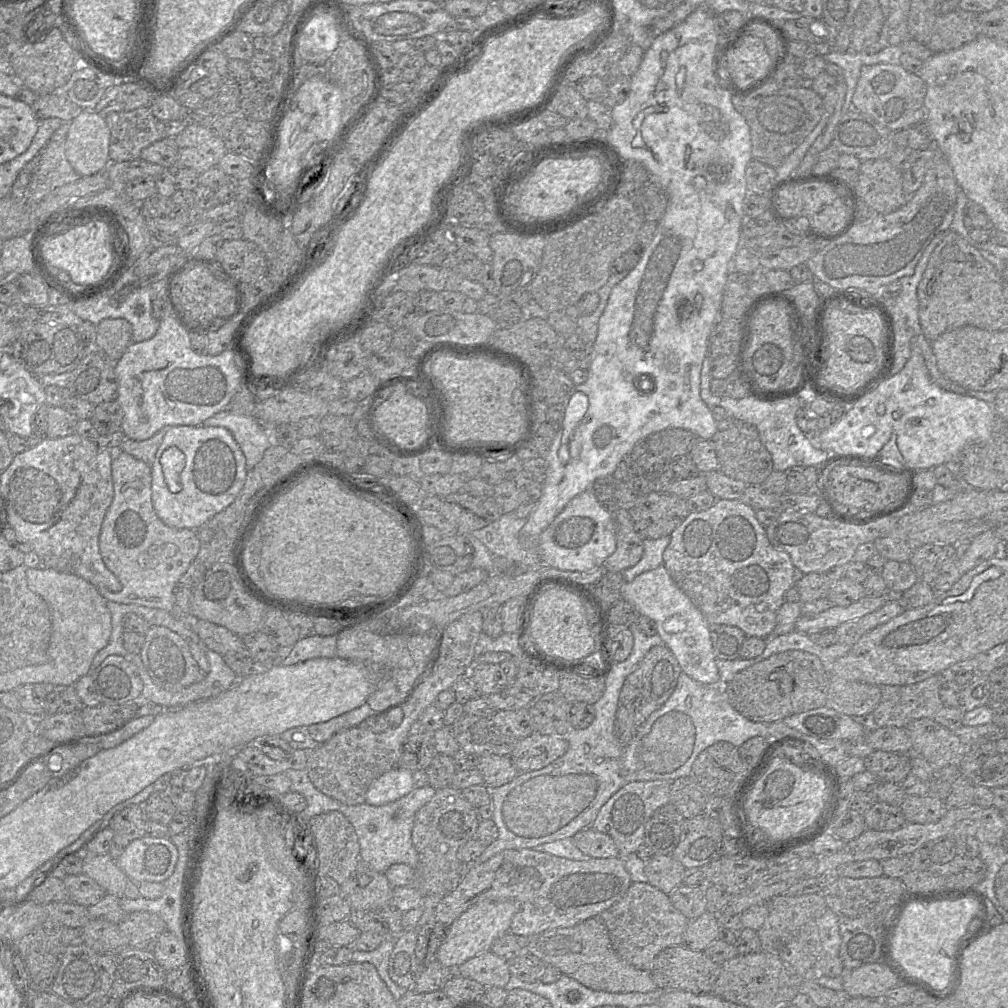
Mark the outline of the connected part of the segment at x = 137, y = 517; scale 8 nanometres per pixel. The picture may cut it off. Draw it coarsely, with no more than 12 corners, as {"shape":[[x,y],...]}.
{"shape":[[118,450],[99,549],[107,601],[171,611],[197,556],[165,524],[151,466]]}

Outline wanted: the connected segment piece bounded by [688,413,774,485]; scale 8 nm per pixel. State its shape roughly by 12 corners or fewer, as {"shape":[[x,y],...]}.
{"shape":[[727,416],[688,455],[701,473],[761,485],[774,470],[756,428]]}

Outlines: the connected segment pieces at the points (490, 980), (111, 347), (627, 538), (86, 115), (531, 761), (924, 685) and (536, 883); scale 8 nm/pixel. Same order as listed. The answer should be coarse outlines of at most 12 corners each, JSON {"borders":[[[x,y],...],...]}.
{"borders":[[[483,952],[455,969],[485,987],[505,988],[509,961]],[[121,318],[96,326],[95,349],[118,361],[131,343],[132,326]],[[615,508],[617,546],[607,571],[624,571],[640,561],[644,538],[628,509]],[[79,111],[65,155],[79,176],[110,163],[105,116]],[[533,732],[510,758],[518,772],[539,770],[566,753],[566,736]],[[937,675],[881,687],[876,728],[906,727],[943,707]],[[537,848],[467,867],[434,910],[447,928],[481,901],[513,900],[510,932],[572,927],[620,901],[621,856]]]}

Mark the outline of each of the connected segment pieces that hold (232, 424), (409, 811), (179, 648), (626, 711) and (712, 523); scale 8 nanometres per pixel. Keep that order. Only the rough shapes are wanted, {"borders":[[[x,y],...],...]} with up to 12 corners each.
{"borders":[[[224,409],[202,426],[230,431],[247,472],[274,442],[255,418]],[[414,788],[396,801],[344,805],[361,860],[384,873],[416,868],[417,811],[436,789]],[[151,625],[139,655],[168,691],[204,679],[185,638]],[[652,647],[621,688],[614,728],[628,744],[674,692],[681,667]],[[717,499],[663,565],[709,624],[771,637],[794,585],[755,510]]]}

